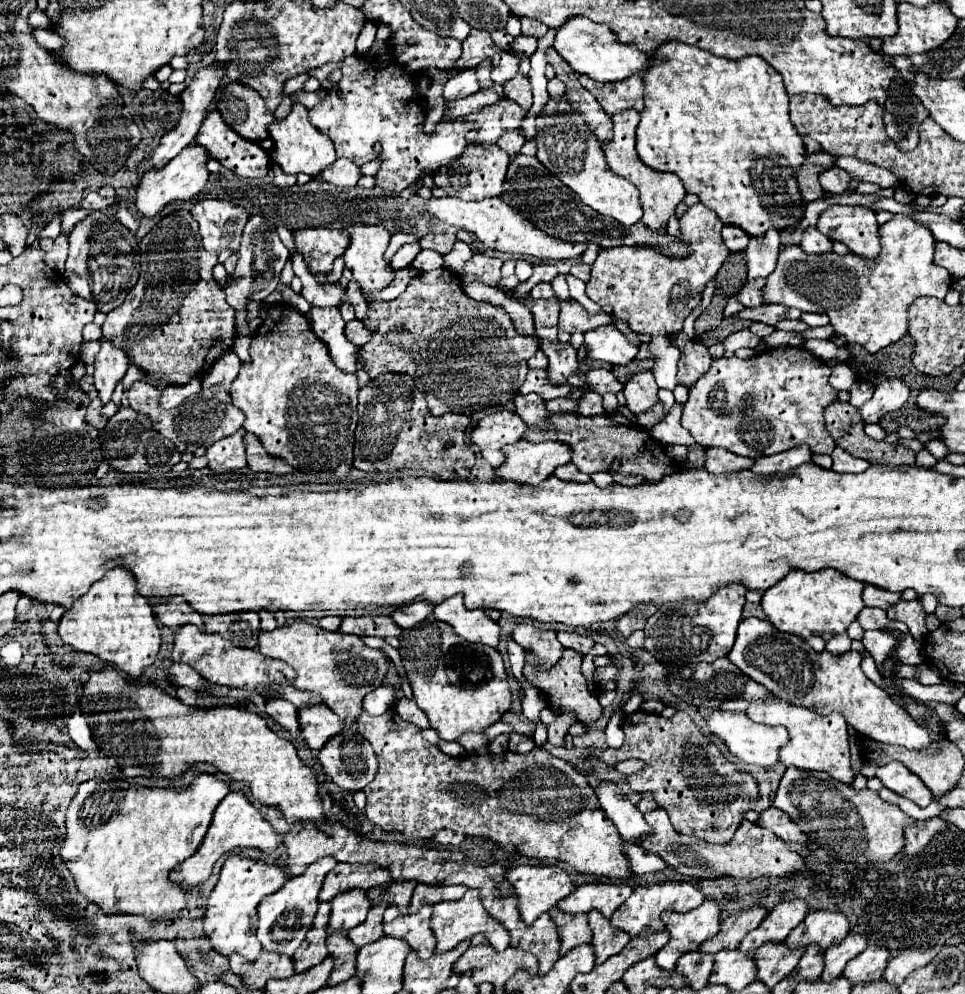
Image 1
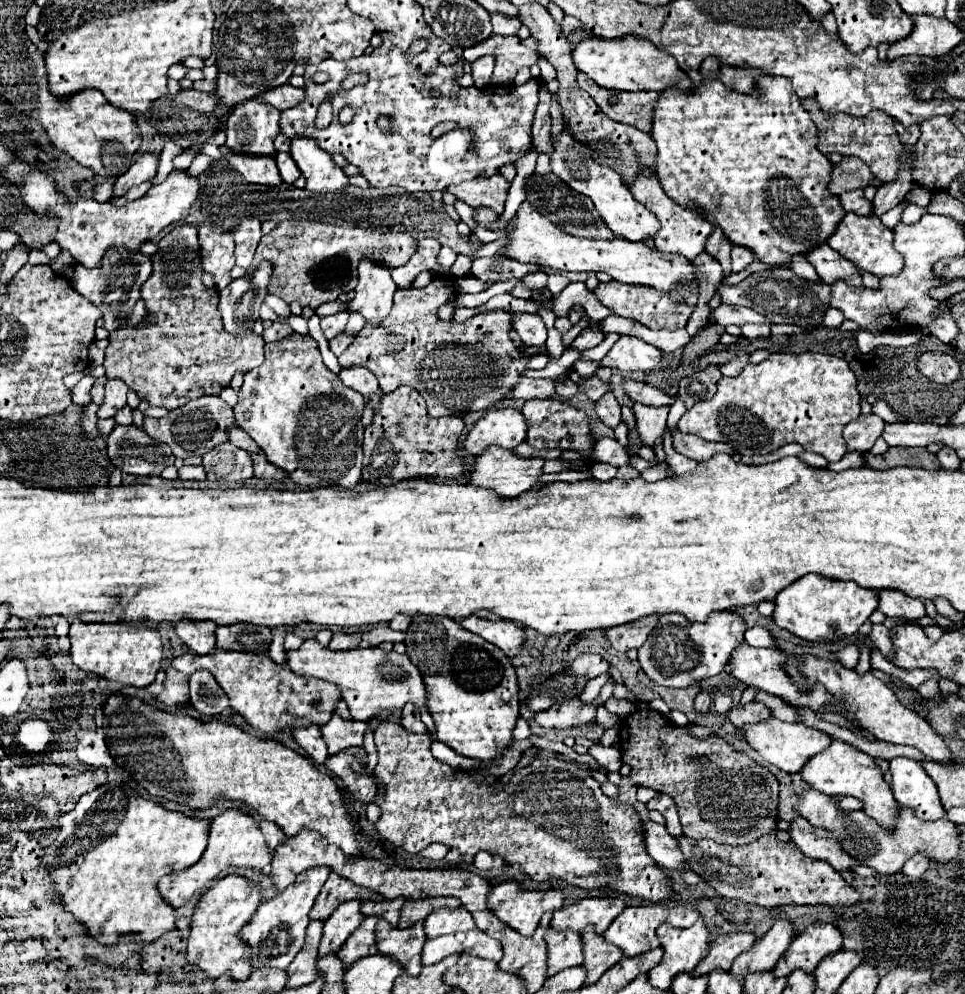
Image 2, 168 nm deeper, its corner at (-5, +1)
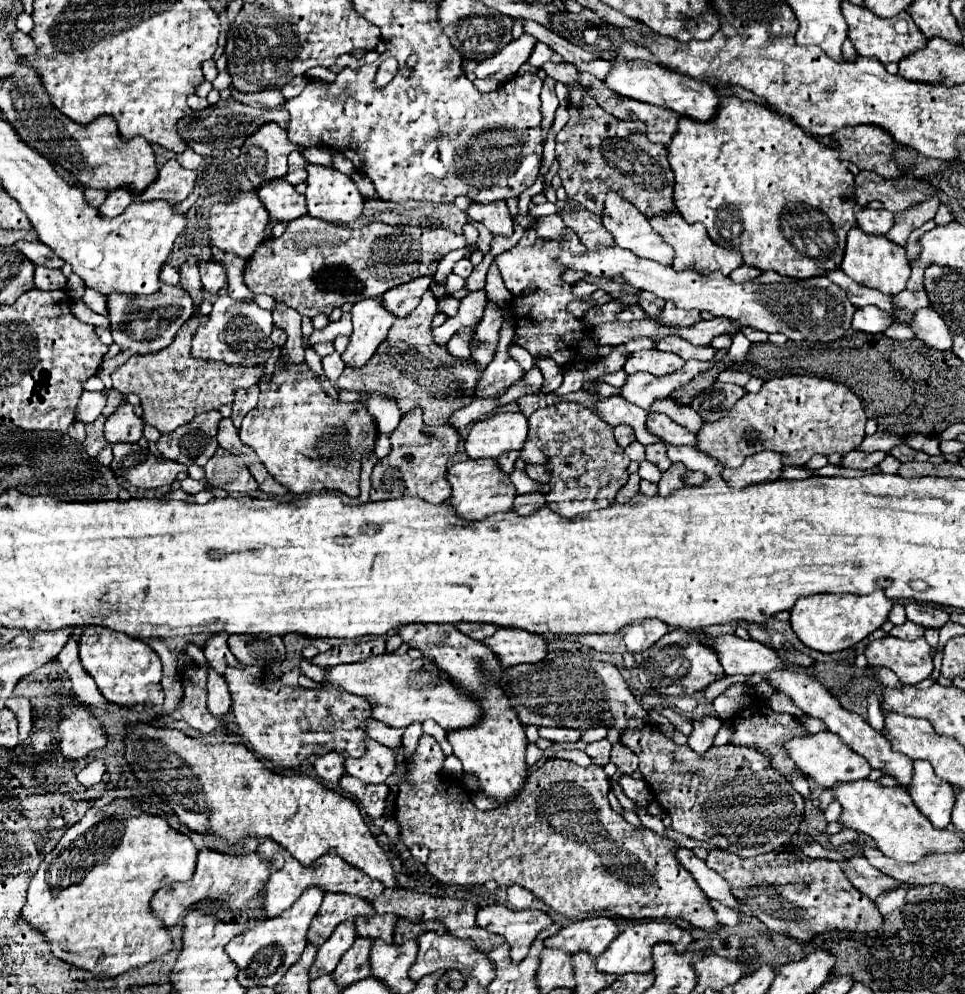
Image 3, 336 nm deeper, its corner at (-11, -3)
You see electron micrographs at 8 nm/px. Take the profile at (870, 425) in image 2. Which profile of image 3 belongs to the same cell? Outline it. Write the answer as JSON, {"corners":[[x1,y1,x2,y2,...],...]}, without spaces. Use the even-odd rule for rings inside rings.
{"corners":[[859,449,843,455,841,465,845,467,853,467,853,469,869,469,879,465,879,461,885,457,885,453,881,451,873,451,873,453,859,453]]}

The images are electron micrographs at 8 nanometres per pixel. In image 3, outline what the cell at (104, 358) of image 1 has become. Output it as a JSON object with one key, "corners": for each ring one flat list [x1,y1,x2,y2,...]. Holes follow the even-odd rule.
{"corners":[[123,401,111,415,111,443,135,443,143,433,143,421,133,413,133,405]]}

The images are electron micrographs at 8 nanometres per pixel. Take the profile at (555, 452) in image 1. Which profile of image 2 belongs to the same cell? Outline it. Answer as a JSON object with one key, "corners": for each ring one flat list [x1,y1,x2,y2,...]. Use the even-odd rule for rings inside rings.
{"corners":[[491,447,475,457,469,483,495,491,499,499,515,499,541,477,543,459,523,459,509,449]]}

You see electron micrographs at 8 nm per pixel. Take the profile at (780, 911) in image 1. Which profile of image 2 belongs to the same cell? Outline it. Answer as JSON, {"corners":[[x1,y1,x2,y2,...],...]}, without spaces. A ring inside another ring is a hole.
{"corners":[[777,921,763,939,755,941,751,951,735,959,735,965,731,967,731,975,745,977,749,973,773,971,779,957,791,945,793,935,795,933,791,933,791,925,787,925,787,921]]}

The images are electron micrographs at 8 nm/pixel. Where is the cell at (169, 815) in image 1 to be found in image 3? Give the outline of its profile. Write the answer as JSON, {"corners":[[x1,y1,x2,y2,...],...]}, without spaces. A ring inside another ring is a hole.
{"corners":[[115,799,115,801,107,803,107,805,101,807,101,809,91,807,81,821,77,821,75,825,71,825,71,827,67,829,67,833,59,839,59,843,55,845,55,849,43,859,43,863,39,865,39,869,37,869,37,873,33,875,31,885,29,885,29,889,27,889,27,897,29,897,29,899,27,899,25,907,23,907,23,917,25,917,33,927,37,927,39,931,45,933,47,941,51,943,51,951,53,951,55,957,59,957,59,959,63,959,63,961,67,961,67,963,71,963,71,965,75,965,75,967,79,967,79,969,87,969,87,971,91,971,95,977,99,977,101,973,115,977,115,975,125,973,125,971,129,971,129,969,133,969,133,967,141,967,141,965,149,963,149,961,153,961,155,957,159,957,159,955,163,955,163,953,167,953,167,951,173,949,171,933,169,933,169,929,167,929,165,925,161,925,161,919,153,913,149,901,151,901,151,897,155,895,155,891,161,889,163,885,169,885,169,883,173,883,173,881,189,881,189,879,193,877,193,873,195,873,195,865,197,865,197,849,195,849,195,845,193,845,193,841,191,841,189,835,175,831,175,829,165,821,165,817,149,815,149,813,141,811,139,807,131,805,129,799]]}

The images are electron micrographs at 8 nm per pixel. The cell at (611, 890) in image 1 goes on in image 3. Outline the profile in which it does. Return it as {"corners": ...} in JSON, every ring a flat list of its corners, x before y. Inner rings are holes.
{"corners":[[589,917,561,927,555,935,545,939,545,947,559,947,569,953,589,951,591,957,599,957,609,943,617,937,619,925,611,917]]}

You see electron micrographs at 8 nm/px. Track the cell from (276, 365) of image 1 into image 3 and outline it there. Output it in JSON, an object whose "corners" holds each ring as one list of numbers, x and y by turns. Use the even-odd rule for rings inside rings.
{"corners":[[281,357,275,363,271,377,259,381,259,403,247,413,241,423,241,441,255,449,267,471,293,493,319,493,319,491,343,491,349,497,359,495,359,473,361,461,369,451,373,451,375,439,379,435,373,417,367,413,363,403,343,403,329,397,321,387,321,377,307,369,307,363,291,365]]}

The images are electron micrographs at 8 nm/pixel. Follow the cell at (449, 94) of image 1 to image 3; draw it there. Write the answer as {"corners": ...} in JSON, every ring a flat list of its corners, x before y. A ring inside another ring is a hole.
{"corners":[[523,33,519,39,511,41,505,49,501,49,501,53,495,53,493,57,487,57,485,61,481,61,475,69,475,75,479,79,493,77,501,83,513,79,517,69,529,59,531,49,533,49,535,43,537,43,535,37]]}

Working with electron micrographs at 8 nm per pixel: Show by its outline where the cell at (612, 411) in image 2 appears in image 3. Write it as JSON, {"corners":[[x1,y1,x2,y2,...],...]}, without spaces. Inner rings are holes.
{"corners":[[617,425,617,427,613,427,613,433,615,433,615,439,621,447,627,447,631,441,635,441,633,429,629,425]]}

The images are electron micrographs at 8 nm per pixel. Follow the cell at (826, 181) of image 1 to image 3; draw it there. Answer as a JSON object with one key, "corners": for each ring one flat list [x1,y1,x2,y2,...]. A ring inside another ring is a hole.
{"corners":[[863,207,861,211,857,211,855,219,865,233,887,233,893,225,893,213,889,213,887,209]]}

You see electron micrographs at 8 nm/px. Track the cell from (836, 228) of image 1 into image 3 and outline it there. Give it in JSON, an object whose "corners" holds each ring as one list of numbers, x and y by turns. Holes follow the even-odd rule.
{"corners":[[853,227,847,235,847,249,841,263,841,269,857,283,879,289,887,295,895,295,905,289,905,283,911,275,911,265,907,259,907,249,901,245,893,245,885,235,869,235,861,233,861,229]]}

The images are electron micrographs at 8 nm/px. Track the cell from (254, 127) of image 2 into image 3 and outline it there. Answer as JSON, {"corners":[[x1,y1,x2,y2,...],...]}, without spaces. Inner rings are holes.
{"corners":[[265,123,245,139,239,153,239,163,243,165,253,187,259,187,269,179,287,175,287,155,295,149,301,151,303,147,293,145,287,139,285,129,277,123]]}

